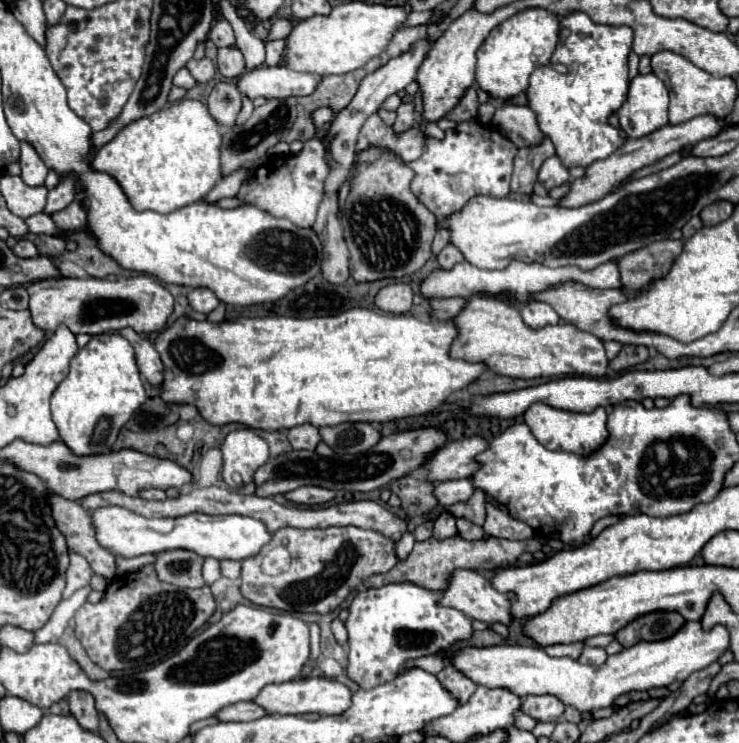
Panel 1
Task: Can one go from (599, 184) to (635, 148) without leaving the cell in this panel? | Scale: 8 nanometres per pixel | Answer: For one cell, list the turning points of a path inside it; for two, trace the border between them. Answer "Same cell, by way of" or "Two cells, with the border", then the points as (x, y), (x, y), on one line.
Same cell, by way of (614, 162)

